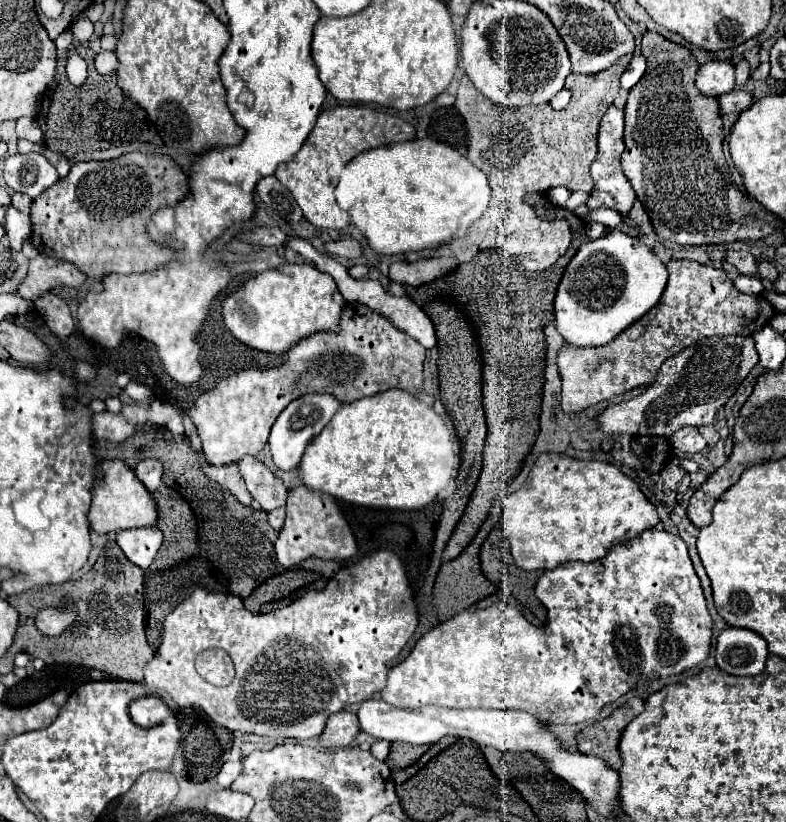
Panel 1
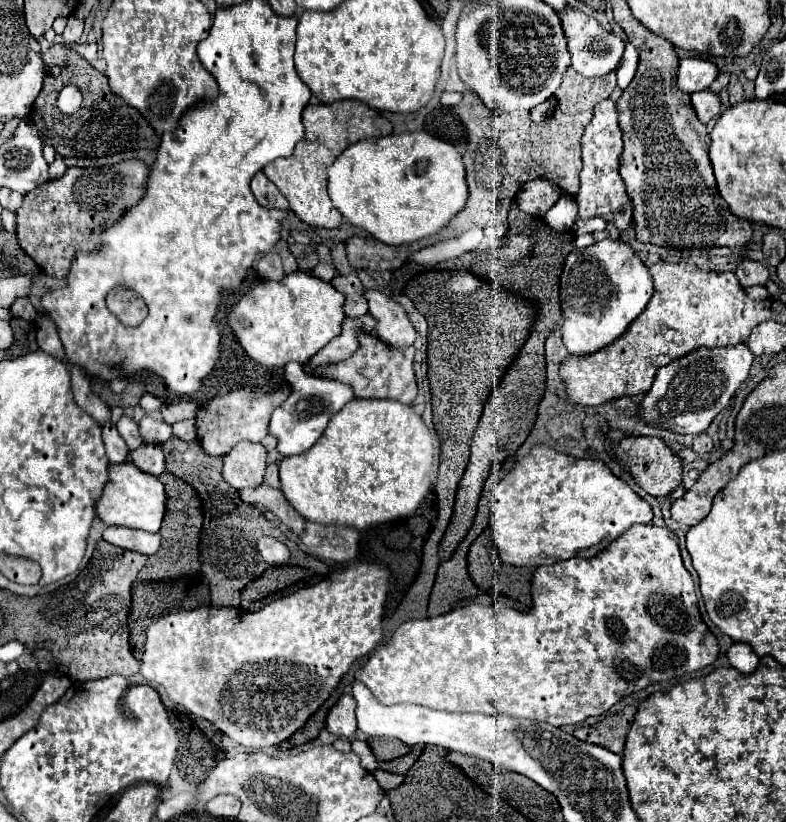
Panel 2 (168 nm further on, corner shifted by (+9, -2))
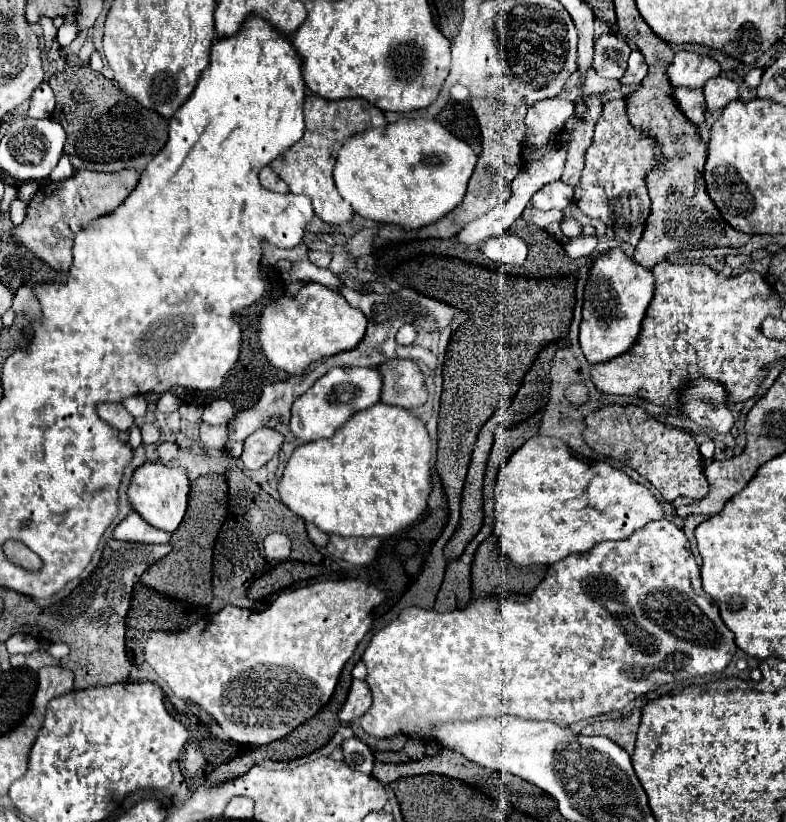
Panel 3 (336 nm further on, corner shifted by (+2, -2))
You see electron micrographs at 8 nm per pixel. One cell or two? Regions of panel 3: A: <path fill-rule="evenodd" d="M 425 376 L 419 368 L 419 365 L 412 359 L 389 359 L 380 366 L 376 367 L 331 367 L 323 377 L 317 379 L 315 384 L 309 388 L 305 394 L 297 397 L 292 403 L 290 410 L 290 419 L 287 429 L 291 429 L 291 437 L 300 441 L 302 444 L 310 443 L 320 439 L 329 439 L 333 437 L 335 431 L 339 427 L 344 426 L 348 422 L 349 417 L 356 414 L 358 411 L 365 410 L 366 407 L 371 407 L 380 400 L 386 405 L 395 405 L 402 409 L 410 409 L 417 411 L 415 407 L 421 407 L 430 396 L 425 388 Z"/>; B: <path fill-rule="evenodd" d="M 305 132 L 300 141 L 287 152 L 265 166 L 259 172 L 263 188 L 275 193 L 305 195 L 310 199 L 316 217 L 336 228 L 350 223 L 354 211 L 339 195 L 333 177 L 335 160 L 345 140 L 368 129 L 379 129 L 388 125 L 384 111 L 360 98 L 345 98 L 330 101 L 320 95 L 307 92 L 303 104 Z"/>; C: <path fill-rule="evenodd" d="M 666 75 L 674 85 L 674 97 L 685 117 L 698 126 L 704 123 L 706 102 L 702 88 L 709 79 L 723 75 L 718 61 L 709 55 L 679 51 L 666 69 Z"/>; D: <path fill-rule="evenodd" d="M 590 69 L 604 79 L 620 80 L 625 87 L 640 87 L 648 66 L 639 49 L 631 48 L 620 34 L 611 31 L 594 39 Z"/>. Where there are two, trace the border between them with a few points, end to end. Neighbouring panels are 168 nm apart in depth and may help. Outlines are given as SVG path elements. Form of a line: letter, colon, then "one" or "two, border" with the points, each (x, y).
A: two, border (377, 368), (381, 377), (380, 399)
B: two, border (270, 165), (280, 178), (290, 191)
C: two, border (674, 87), (688, 87), (701, 88)
D: two, border (632, 48), (626, 64), (620, 80)

